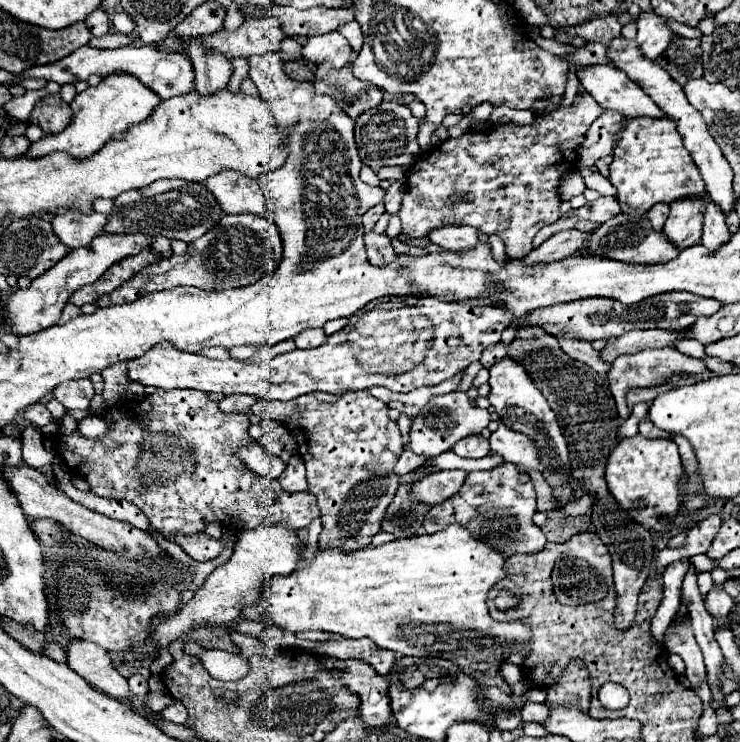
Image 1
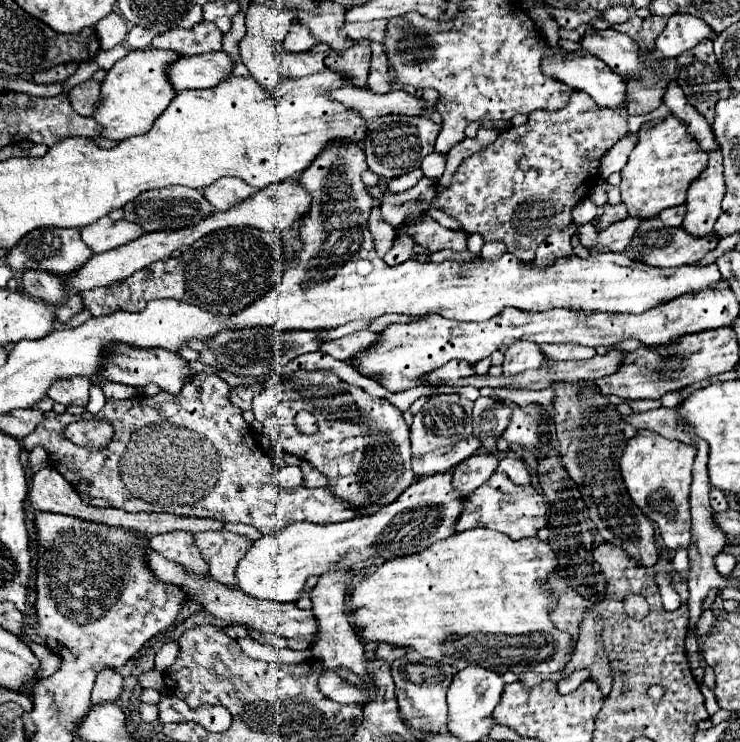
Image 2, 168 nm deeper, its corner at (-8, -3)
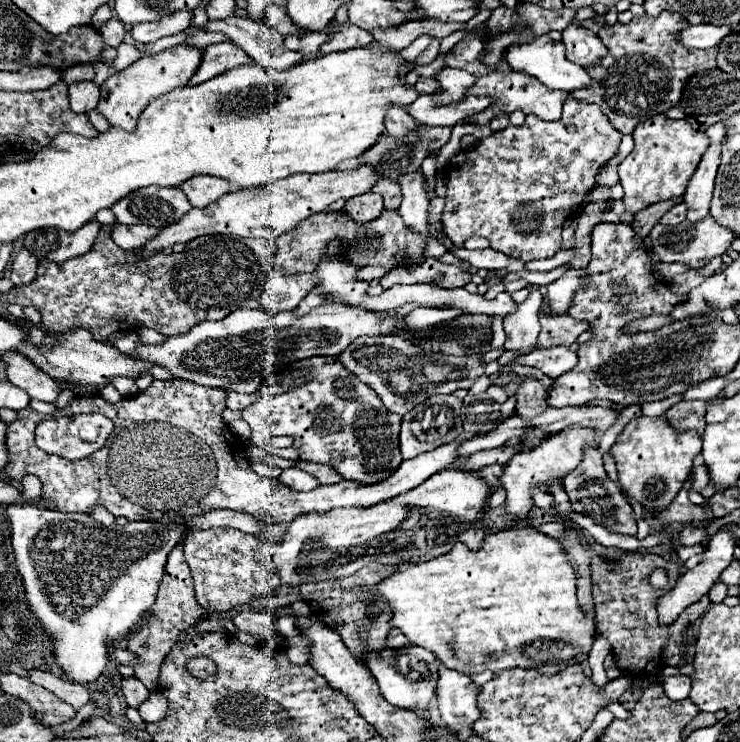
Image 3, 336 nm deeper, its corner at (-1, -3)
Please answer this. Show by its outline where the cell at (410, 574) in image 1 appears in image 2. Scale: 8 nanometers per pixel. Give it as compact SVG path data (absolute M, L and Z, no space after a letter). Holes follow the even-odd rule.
M482 527L454 533L420 553L394 557L384 565L378 565L374 573L354 585L350 597L356 605L356 633L364 641L408 647L422 657L448 663L456 669L482 665L500 673L506 673L506 669L514 673L556 673L564 669L570 659L568 635L558 631L548 619L548 607L552 607L554 601L544 587L544 579L556 567L556 553L540 539L512 541L504 533Z

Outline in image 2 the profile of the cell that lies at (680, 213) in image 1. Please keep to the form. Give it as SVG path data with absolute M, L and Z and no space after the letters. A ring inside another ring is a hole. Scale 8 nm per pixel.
M722 153L710 155L708 169L688 189L686 215L682 229L694 237L706 237L712 233L714 223L720 215L720 201L724 197L724 175L722 175Z

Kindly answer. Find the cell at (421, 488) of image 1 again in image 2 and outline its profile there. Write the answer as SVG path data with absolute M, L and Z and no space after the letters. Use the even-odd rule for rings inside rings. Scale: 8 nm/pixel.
M474 453L456 465L452 473L452 487L460 495L470 495L476 487L480 487L496 469L498 457L492 453Z

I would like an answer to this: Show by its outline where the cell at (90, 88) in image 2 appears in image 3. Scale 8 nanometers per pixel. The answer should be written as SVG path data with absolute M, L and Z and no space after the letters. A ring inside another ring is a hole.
M79 81L69 85L69 103L77 113L87 113L99 103L99 87L93 81Z

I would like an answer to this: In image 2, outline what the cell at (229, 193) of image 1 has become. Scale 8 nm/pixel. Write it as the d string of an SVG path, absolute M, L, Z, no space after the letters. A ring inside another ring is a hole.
M222 177L216 183L208 185L202 193L204 197L218 209L218 211L228 211L234 205L250 199L258 189L250 187L246 181L238 177Z

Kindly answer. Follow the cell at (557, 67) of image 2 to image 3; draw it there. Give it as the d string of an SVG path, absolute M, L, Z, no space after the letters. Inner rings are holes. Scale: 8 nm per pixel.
M549 35L537 37L529 43L507 47L505 49L505 61L509 63L509 67L513 67L513 71L523 71L527 75L537 77L549 89L573 91L573 89L581 89L581 87L589 85L587 71L583 67L577 67L575 63L569 63L569 59L565 57L565 45L561 41L555 43Z

